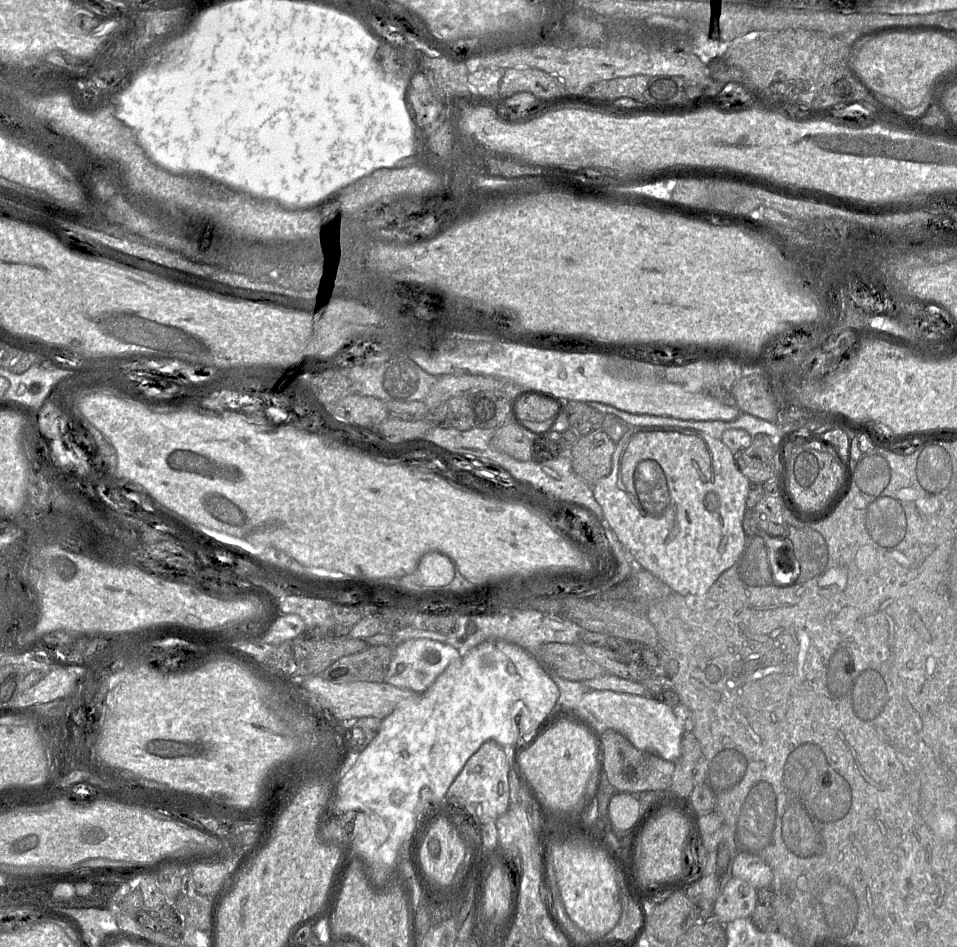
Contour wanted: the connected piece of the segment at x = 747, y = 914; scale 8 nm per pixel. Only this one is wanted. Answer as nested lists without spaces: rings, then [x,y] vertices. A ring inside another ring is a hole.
[[[732,877],[714,902],[713,917],[723,924],[738,918],[750,918],[756,904],[756,889]]]

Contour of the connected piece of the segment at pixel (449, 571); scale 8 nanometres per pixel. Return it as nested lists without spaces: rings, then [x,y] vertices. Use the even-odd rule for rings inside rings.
[[[430,551],[421,557],[417,576],[426,587],[443,587],[454,578],[454,564],[443,553]]]

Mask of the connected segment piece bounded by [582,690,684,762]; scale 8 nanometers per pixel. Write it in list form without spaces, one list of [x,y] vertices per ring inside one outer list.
[[[590,690],[582,697],[582,707],[601,724],[625,735],[637,749],[654,753],[667,761],[675,762],[679,758],[684,729],[673,708],[655,698],[611,690]]]

